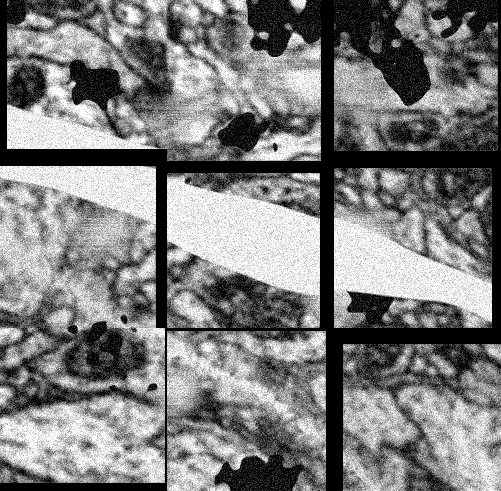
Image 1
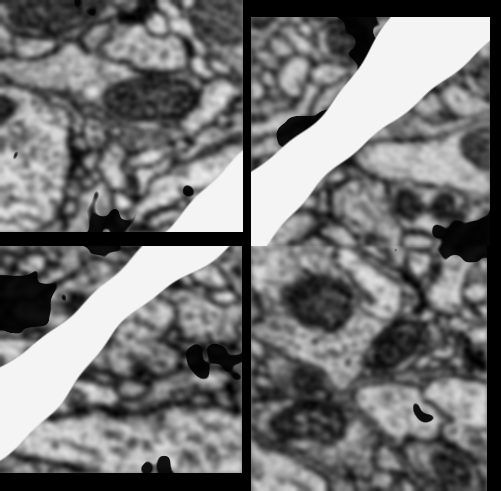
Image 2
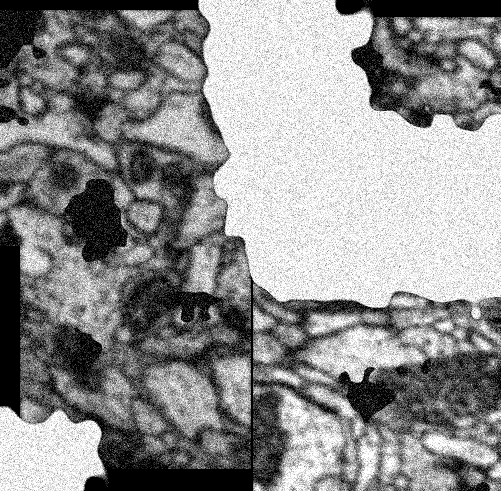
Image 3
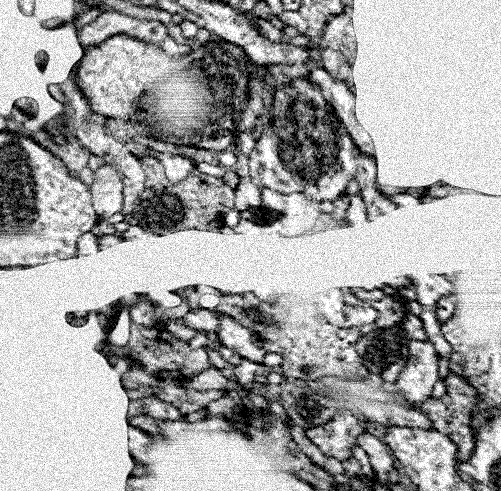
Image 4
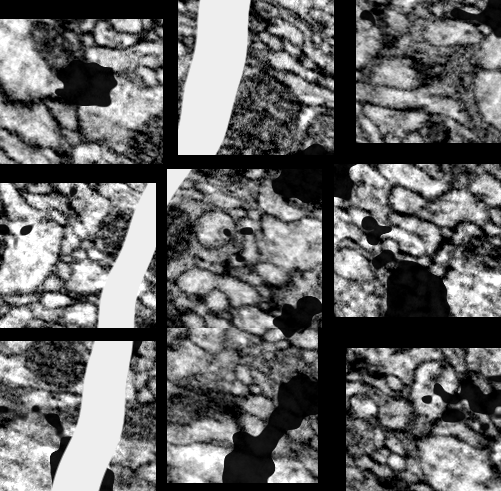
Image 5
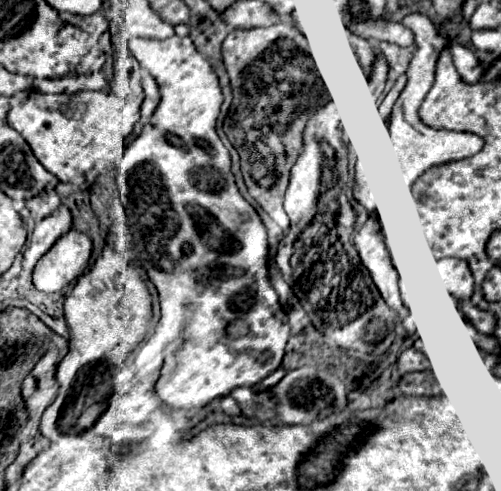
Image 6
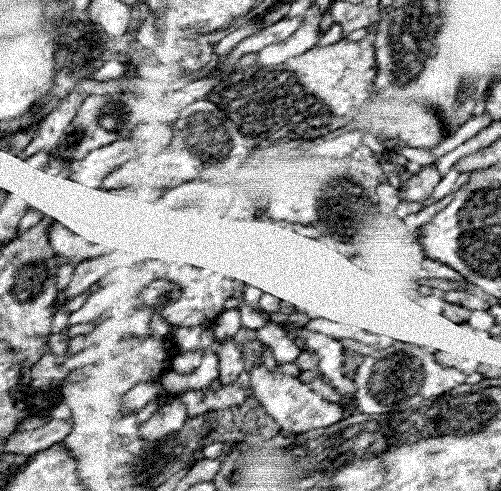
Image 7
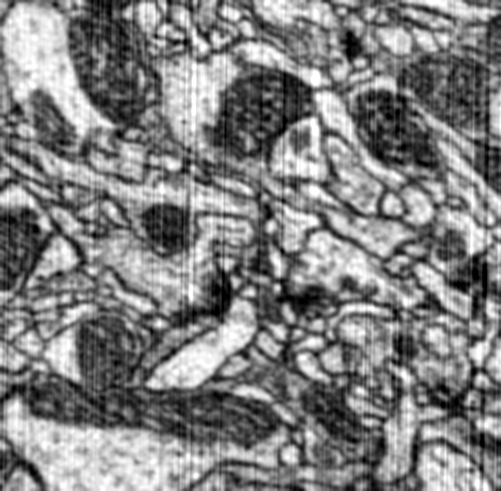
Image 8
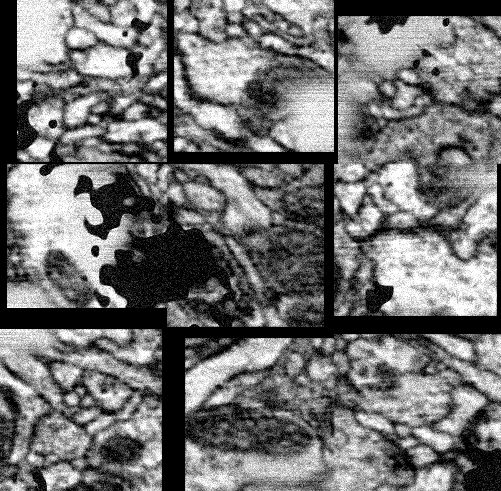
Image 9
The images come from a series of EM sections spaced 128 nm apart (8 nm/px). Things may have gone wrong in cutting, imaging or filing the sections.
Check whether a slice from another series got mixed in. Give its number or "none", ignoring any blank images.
6

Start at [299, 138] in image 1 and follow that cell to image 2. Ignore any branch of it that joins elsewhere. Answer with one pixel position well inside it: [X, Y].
[164, 190]

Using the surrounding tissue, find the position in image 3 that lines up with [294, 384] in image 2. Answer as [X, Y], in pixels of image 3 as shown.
[55, 340]

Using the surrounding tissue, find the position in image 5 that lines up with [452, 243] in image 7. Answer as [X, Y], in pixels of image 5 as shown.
[13, 251]

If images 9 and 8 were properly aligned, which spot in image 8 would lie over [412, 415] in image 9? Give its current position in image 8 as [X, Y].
[245, 245]

